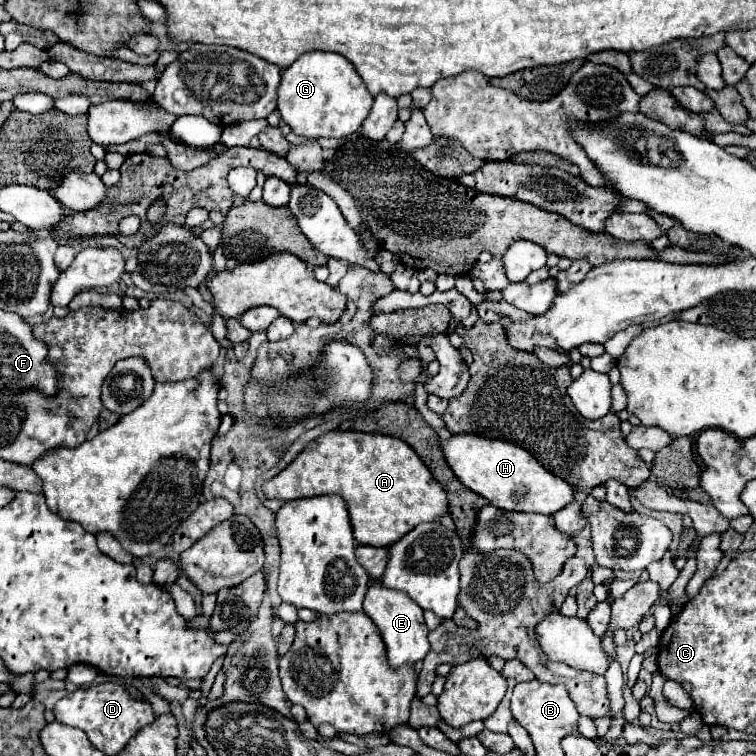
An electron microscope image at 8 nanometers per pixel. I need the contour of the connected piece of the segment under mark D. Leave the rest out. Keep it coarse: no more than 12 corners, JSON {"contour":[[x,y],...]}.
{"contour":[[117,683],[57,701],[59,723],[117,755],[155,721],[149,701]]}

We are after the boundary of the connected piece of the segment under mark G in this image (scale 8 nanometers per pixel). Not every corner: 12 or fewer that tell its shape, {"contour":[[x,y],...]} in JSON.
{"contour":[[303,53],[277,109],[299,137],[347,137],[373,107],[337,53]]}

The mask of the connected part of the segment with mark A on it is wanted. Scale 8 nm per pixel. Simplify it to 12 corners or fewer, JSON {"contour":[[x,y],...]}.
{"contour":[[325,433],[261,489],[337,493],[355,539],[393,545],[447,513],[401,439]]}

